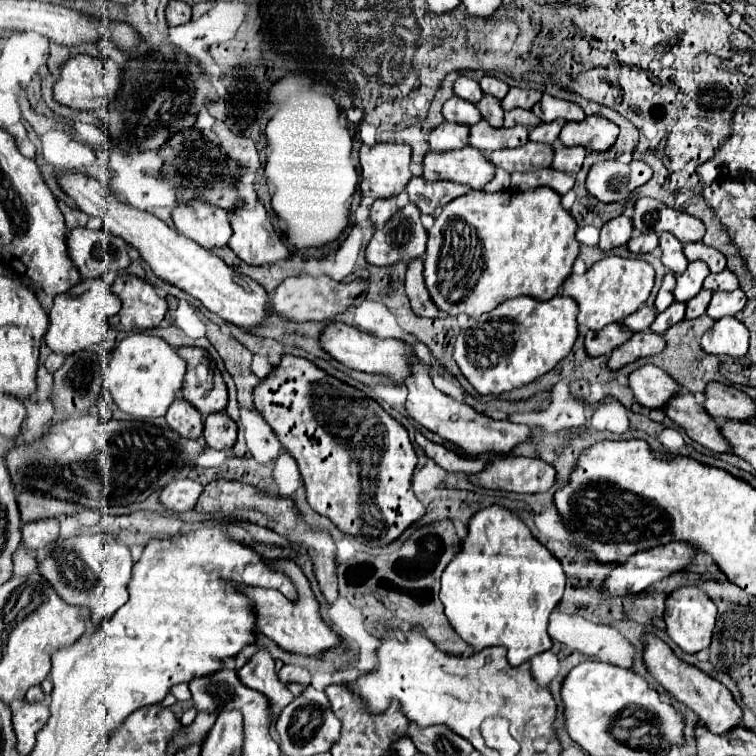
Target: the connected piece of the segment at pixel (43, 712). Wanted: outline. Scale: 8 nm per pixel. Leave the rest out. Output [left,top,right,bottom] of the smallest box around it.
[13,703,49,755]

